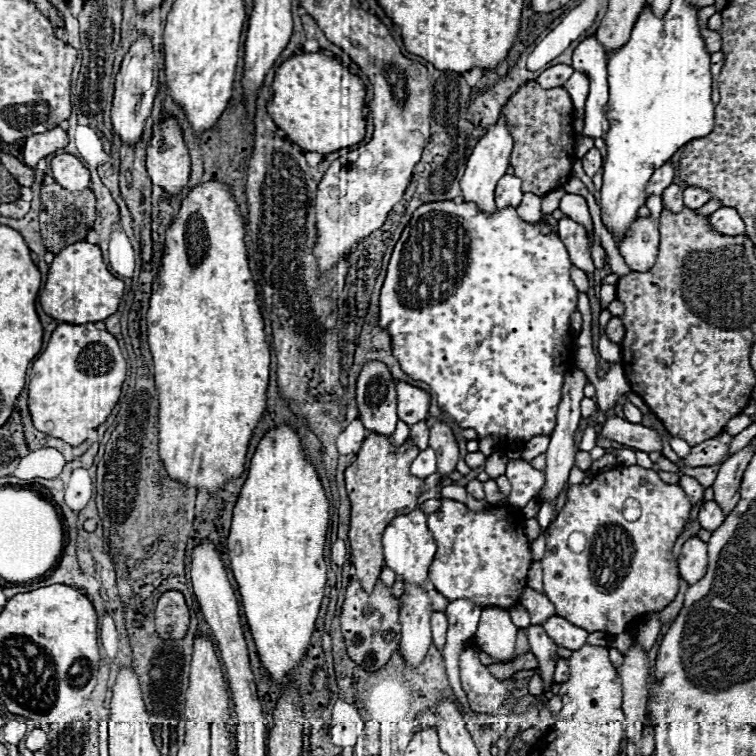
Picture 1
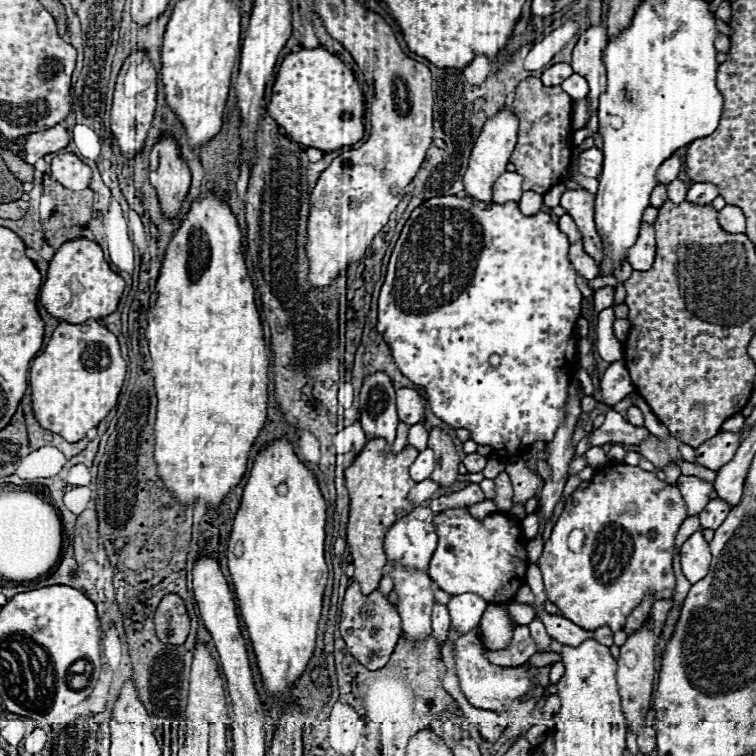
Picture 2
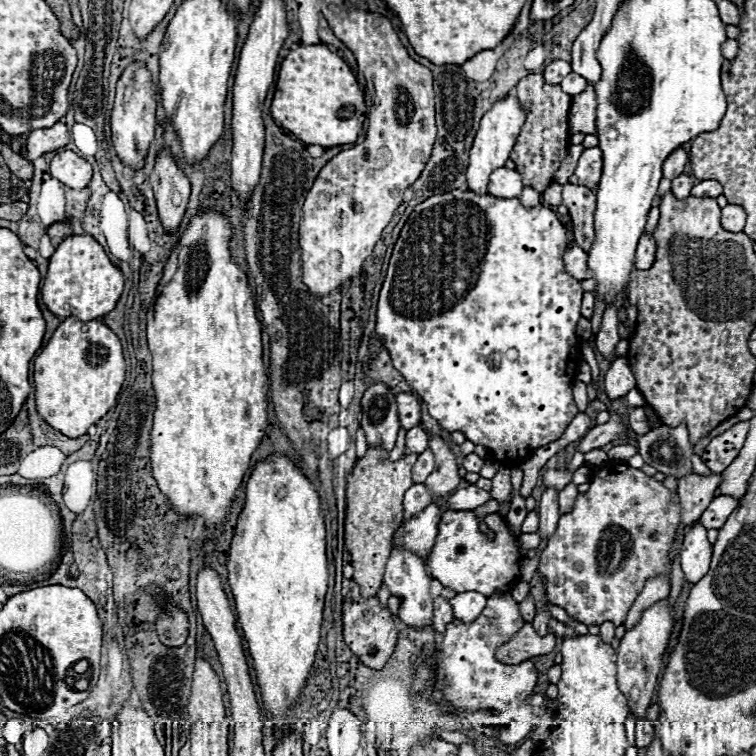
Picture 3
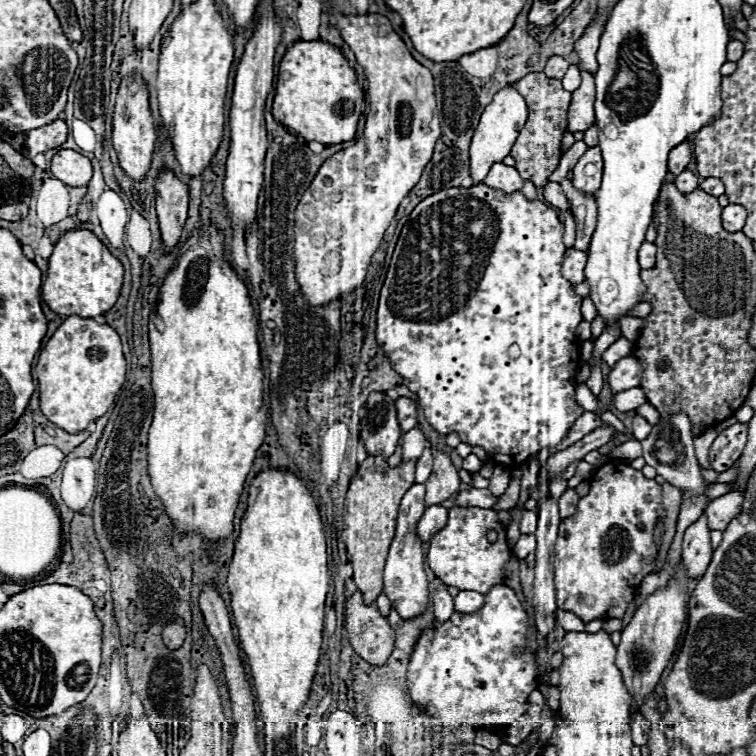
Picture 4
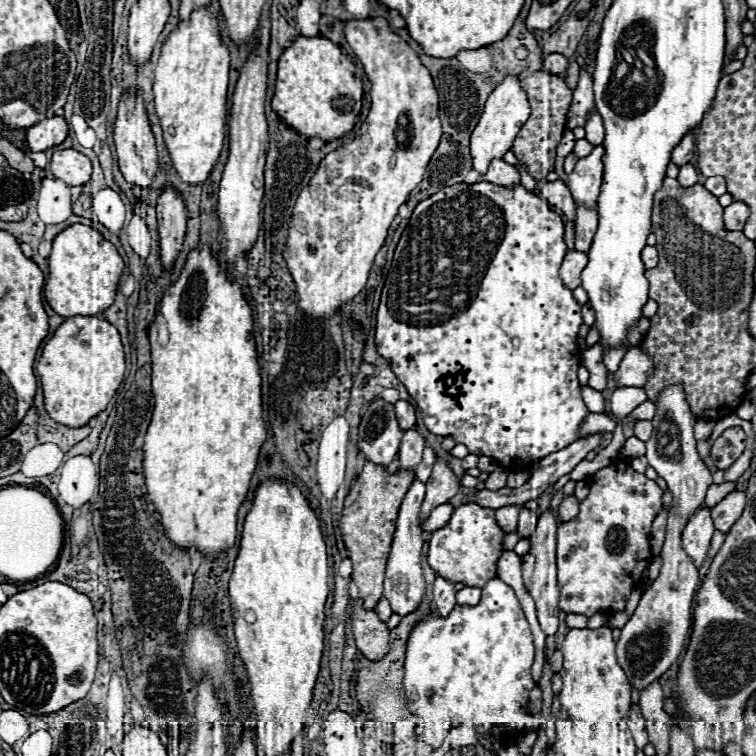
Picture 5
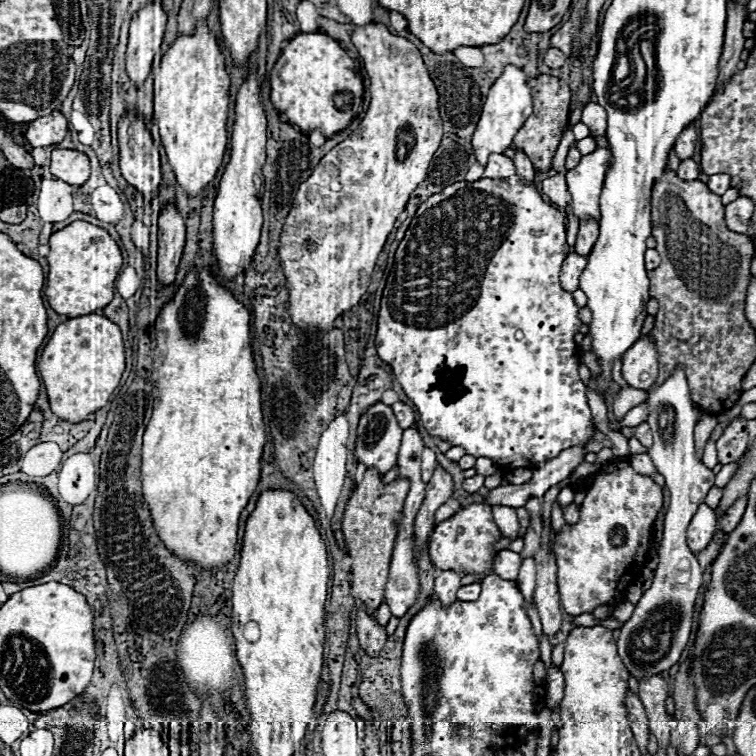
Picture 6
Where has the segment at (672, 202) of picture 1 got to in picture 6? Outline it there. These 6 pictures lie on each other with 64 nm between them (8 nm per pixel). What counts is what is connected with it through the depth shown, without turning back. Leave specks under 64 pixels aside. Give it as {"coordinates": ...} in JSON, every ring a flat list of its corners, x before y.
{"coordinates":[[692,158,682,160,676,174,678,174,678,178,682,178,682,180,686,180,686,182,698,180,698,174,700,174,700,172,698,172,698,164,696,164]]}

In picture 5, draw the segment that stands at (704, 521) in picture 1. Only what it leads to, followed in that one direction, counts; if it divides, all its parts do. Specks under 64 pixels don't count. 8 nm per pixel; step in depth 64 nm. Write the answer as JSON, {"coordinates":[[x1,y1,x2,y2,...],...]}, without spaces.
{"coordinates":[[734,490,726,498,722,498,716,506,710,508,714,528,720,532,728,532,732,524,740,518,744,504,746,504,746,494,740,490]]}

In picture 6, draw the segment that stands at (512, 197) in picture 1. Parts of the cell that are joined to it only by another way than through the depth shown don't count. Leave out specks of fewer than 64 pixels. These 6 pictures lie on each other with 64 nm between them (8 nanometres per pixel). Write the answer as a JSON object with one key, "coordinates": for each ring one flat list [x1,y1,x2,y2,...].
{"coordinates":[[492,154,488,158,488,164,486,164,486,170,484,170,484,176,486,178,492,178,492,180,506,180,510,176,514,176,516,170,514,170,514,162,510,158,506,158,504,154]]}

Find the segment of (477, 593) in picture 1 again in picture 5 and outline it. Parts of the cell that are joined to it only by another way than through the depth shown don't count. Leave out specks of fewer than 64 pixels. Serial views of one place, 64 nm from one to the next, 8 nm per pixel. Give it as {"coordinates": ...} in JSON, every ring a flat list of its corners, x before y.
{"coordinates":[[462,504,462,506,454,508,452,518,444,528,430,534,428,564,438,576,442,576,450,582,484,588,484,584,488,580,496,578,498,560,504,552,502,540,504,540,504,532,496,524,494,510,486,510,478,504]]}

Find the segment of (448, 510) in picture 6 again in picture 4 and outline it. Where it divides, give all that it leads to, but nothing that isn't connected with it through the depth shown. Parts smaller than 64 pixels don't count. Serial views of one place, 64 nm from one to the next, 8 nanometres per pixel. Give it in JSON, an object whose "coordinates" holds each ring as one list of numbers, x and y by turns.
{"coordinates":[[438,504,436,506,428,506,426,512,422,514,422,518,416,524,416,534,418,534,420,542,428,544,430,536,434,536,446,524,446,518,448,518,448,510,446,508,442,508]]}

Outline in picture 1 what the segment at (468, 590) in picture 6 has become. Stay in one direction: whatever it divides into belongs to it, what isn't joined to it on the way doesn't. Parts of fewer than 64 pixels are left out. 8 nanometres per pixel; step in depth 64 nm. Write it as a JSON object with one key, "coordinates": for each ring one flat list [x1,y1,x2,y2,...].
{"coordinates":[[454,600,454,602,448,604,448,608,446,608,448,638,446,638,446,646,442,650,442,656,444,656,444,666,446,666,446,672,448,672,450,686,456,694,458,702,464,706,464,710,468,714,474,714,482,724,488,724,486,714,478,714,478,712,470,710,466,694,460,688,460,678,458,678,458,658,460,658,464,642,470,640,474,636,476,628,478,628,480,612,482,612,482,608,472,604,470,600]]}

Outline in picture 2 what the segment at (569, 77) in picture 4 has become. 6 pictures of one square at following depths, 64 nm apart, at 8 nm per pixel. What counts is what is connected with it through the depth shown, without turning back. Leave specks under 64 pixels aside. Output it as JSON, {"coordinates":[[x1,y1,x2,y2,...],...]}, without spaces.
{"coordinates":[[572,74,570,78,566,78,566,82,562,82,562,88,576,102,584,100,588,96,588,82,582,76,578,76,578,74]]}

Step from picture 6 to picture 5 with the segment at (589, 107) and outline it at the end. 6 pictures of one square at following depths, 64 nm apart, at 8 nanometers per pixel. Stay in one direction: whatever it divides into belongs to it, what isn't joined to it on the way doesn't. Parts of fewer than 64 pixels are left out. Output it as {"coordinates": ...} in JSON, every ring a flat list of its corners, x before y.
{"coordinates":[[596,110,590,112,588,120,586,120,586,140,592,144,592,146,600,146,602,140,604,140,604,126,602,126,602,118]]}

